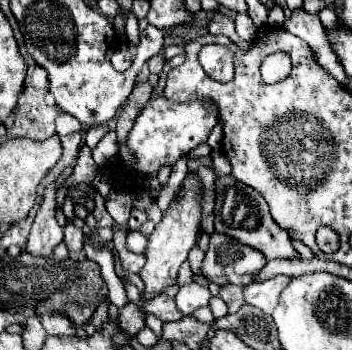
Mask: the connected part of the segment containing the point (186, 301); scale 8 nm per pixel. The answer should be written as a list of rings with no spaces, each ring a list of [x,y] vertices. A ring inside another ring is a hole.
[[[189,283],[189,285],[179,287],[179,291],[175,295],[177,309],[183,315],[191,315],[195,309],[199,309],[203,305],[209,305],[209,299],[211,299],[209,289],[207,287],[201,287],[197,283]]]

